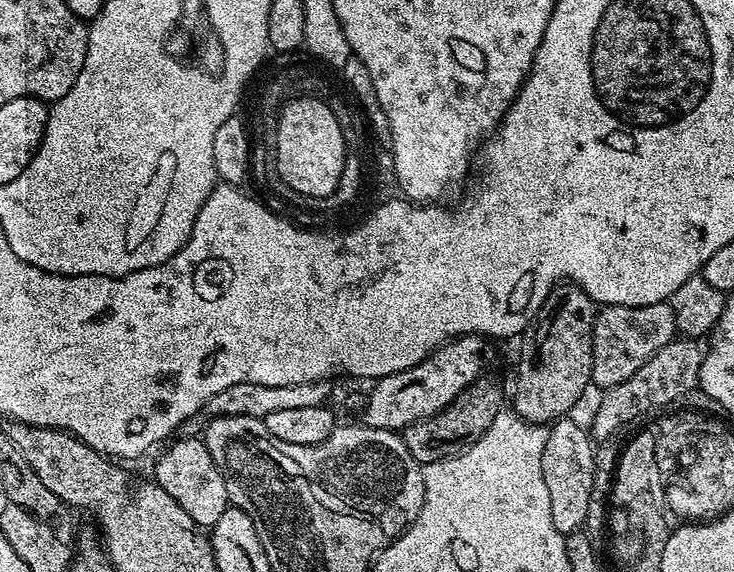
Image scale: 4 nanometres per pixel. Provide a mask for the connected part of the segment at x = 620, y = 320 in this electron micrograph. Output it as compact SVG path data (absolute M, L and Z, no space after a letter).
M671 303L601 307L592 327L592 384L607 390L626 382L626 378L654 358L676 335L676 315Z

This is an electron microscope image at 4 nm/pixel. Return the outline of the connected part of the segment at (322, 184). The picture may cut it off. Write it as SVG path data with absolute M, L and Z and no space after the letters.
M297 95L297 100L289 99L279 110L277 122L277 150L276 164L280 182L293 188L302 198L313 196L314 199L323 201L335 194L339 179L342 178L343 164L347 161L350 149L343 138L343 132L334 113L326 100L321 100L313 95Z

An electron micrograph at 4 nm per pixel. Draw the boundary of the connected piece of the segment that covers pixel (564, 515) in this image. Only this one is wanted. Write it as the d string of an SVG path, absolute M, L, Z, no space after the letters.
M561 418L548 428L548 437L546 438L546 450L542 454L542 474L546 478L546 488L550 490L550 518L554 522L554 530L563 532L565 534L571 534L581 531L585 527L584 523L588 520L588 511L592 508L592 487L596 484L596 452L594 449L594 441L590 435L589 429L584 428L580 424L575 424L572 418Z

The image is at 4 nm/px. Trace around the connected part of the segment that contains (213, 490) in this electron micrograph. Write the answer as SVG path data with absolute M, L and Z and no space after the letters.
M203 439L180 440L177 444L171 444L163 449L165 452L156 464L154 482L159 488L166 490L166 494L170 494L170 498L174 498L174 502L178 502L178 506L182 506L182 510L186 510L186 514L190 514L196 524L210 530L230 507L224 473L214 462L214 458L210 458L210 450L206 450Z

